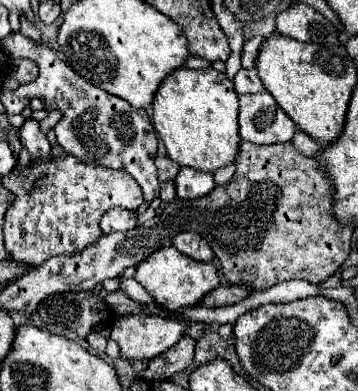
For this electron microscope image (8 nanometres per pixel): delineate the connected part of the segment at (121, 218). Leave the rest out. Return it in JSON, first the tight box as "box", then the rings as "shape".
{"box":[99,208,137,234],"shape":[[[111,208],[101,216],[99,226],[101,226],[103,234],[131,230],[137,226],[137,214],[133,210],[125,210],[125,208]]]}

